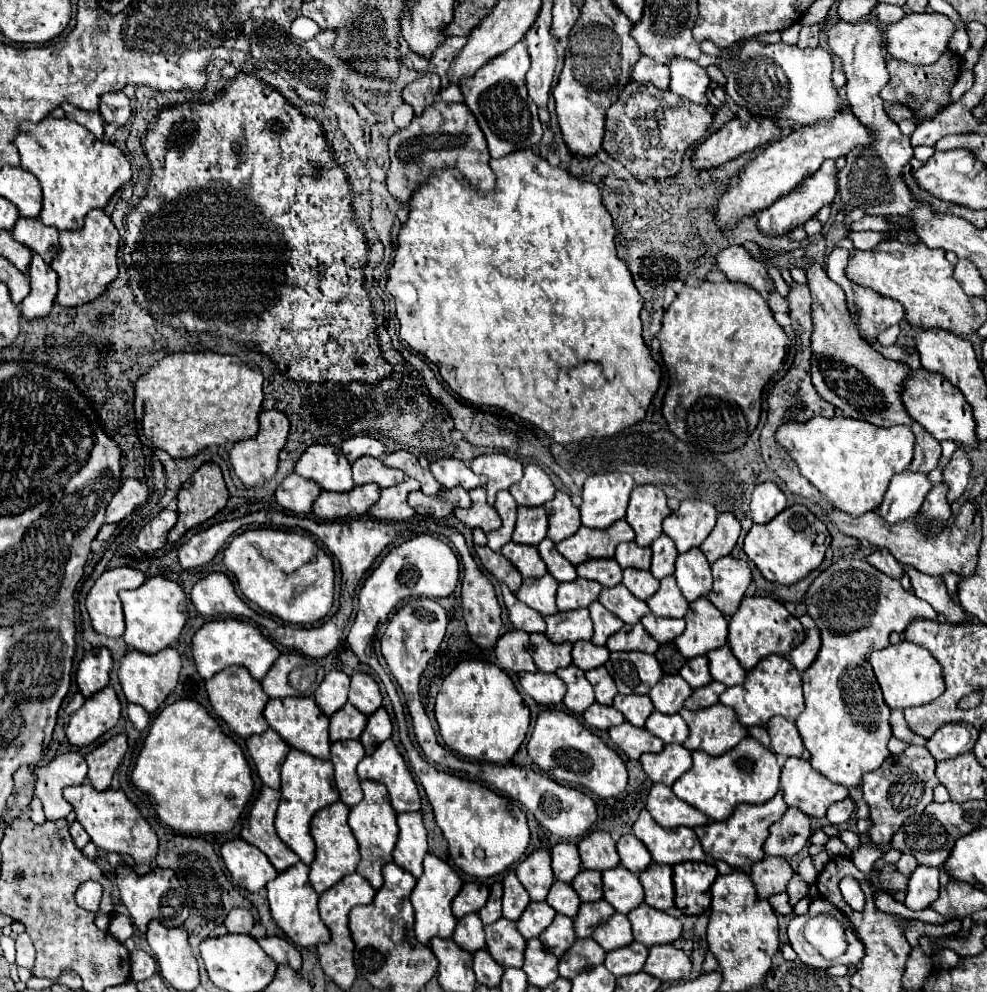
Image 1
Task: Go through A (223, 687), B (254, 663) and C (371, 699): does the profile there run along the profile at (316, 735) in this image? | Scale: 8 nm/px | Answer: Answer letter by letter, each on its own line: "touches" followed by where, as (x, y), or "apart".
A: touches (263, 714)
B: apart
C: apart

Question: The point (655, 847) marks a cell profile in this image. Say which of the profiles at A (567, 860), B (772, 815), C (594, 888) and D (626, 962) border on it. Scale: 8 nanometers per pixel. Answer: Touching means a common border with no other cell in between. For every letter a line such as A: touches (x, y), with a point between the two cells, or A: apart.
A: apart
B: touches (700, 844)
C: apart
D: apart

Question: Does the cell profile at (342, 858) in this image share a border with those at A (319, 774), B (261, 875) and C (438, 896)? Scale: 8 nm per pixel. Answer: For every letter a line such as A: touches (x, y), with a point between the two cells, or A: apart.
A: touches (310, 832)
B: apart
C: apart

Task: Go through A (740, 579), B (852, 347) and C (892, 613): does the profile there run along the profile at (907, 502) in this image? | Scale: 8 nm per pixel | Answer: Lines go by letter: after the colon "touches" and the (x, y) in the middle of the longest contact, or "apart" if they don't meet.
A: apart
B: touches (916, 472)
C: apart

